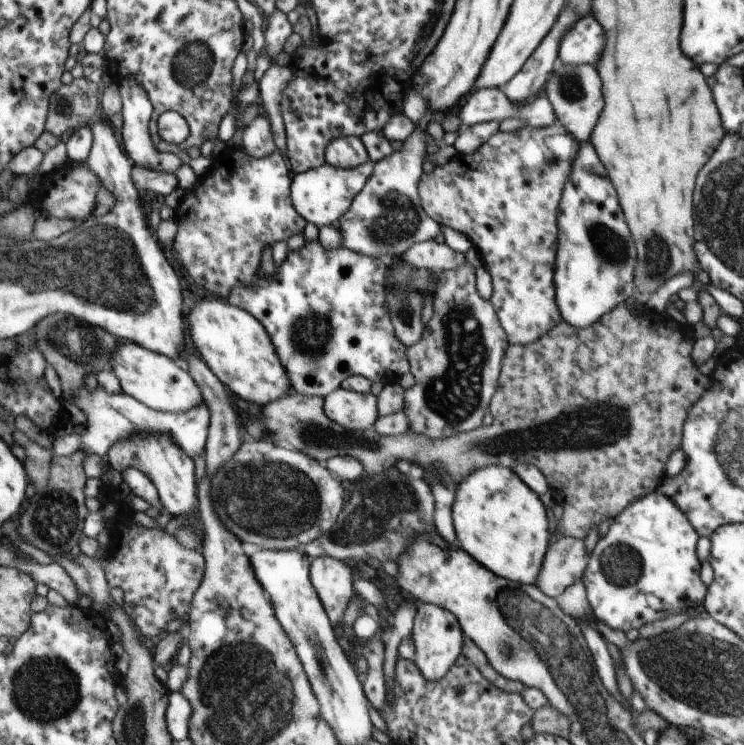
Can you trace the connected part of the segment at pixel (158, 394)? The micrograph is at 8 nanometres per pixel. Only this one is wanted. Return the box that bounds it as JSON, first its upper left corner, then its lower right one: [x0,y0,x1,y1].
[111,341,203,413]

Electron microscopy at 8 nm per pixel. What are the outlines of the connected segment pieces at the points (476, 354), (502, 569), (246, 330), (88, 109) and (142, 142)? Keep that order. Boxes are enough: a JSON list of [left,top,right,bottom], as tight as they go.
[[402,263,510,439],[452,467,553,585],[187,299,292,407],[46,77,102,138],[118,79,183,173]]

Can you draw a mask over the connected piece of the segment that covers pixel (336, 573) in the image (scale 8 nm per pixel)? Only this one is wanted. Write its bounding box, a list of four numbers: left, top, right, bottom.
[309,557,355,629]

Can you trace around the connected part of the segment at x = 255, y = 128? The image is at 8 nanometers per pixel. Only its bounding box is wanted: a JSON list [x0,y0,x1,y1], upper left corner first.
[242,113,277,157]

